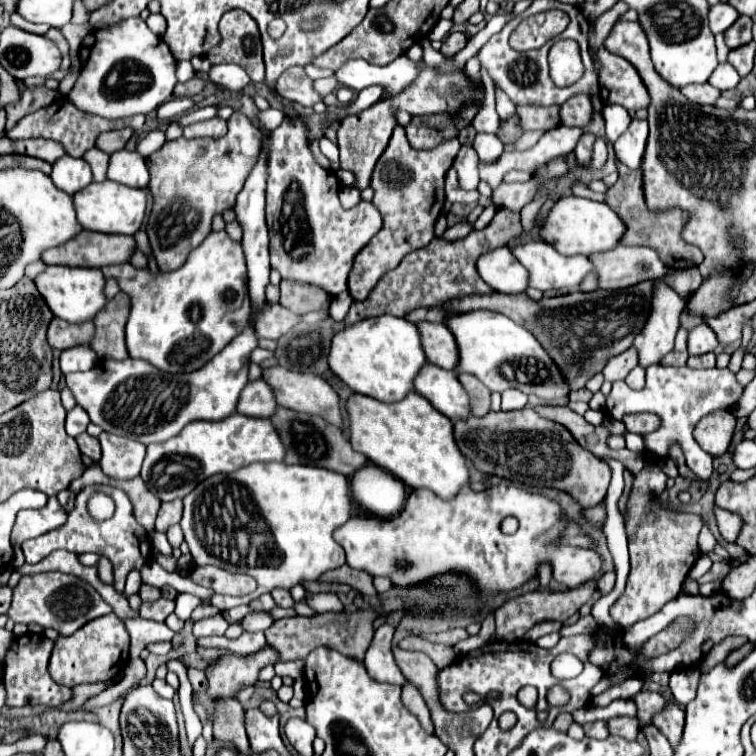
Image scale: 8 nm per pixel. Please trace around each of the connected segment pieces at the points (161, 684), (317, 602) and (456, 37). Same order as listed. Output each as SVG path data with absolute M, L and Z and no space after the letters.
M154 679L154 681L152 681L152 687L154 687L154 691L156 691L160 697L166 697L166 699L172 699L174 693L176 693L164 679Z
M316 593L316 595L306 595L304 601L310 605L310 609L318 613L328 613L328 611L342 611L342 603L336 593Z
M452 33L452 35L448 35L448 37L444 39L440 53L442 53L446 59L452 59L458 51L462 51L462 49L466 47L466 43L468 43L468 39L466 39L464 33Z

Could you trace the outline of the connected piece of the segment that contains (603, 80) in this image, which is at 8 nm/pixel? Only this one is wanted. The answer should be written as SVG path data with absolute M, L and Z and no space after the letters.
M596 51L600 61L600 95L604 103L618 103L628 111L646 109L650 105L648 89L644 87L638 71L624 57L610 51Z

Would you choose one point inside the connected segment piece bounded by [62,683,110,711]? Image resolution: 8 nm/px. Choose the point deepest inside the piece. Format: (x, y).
(82, 693)

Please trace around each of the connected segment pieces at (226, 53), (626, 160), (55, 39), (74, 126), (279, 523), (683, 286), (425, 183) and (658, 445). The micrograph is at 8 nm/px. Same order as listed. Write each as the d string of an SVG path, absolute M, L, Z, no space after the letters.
M232 9L220 19L220 43L208 51L212 65L236 63L252 79L252 83L264 81L262 41L256 21L242 9Z
M632 119L628 129L614 143L616 157L624 165L628 165L630 169L638 169L642 163L646 139L648 139L648 121L646 119Z
M50 29L48 33L46 33L46 37L60 49L60 53L62 53L62 57L64 55L68 55L68 43L66 43L66 39L62 37L62 33L58 31L58 29Z
M60 97L56 103L52 103L50 107L44 107L36 113L30 113L26 115L14 129L6 132L6 136L12 140L30 139L42 137L42 139L52 139L52 141L58 141L62 143L64 151L72 157L80 157L84 155L88 149L94 147L96 143L96 137L102 133L102 131L110 131L110 129L122 129L122 127L132 127L132 129L140 129L144 125L144 117L142 115L136 115L136 117L130 117L130 119L118 119L118 121L108 121L108 119L102 119L102 117L94 117L94 115L86 115L82 111L78 111L66 97Z
M254 463L254 465L248 465L248 467L242 467L238 471L232 471L232 473L226 473L226 475L214 475L214 477L208 477L204 479L202 483L198 483L198 487L188 493L184 497L184 515L182 515L182 521L180 521L180 527L184 531L184 541L188 543L190 547L190 553L194 557L194 563L196 565L242 565L242 567L248 567L248 571L242 571L242 573L250 573L256 583L258 583L258 589L246 597L230 597L230 595L212 595L212 597L206 597L206 599L200 599L192 593L178 593L176 597L176 615L182 619L182 621L188 621L190 619L190 613L202 605L202 603L208 603L208 605L214 605L218 607L220 611L226 611L230 607L236 607L236 605L242 605L242 603L250 603L254 597L262 595L262 593L270 593L272 589L276 587L282 587L282 589L290 589L294 587L296 583L304 581L304 579L318 579L322 573L330 571L330 569L338 569L346 563L346 557L344 557L344 549L334 541L332 537L332 531L336 527L340 527L342 523L346 523L346 519L350 519L350 487L348 487L348 481L344 475L338 475L336 471L328 471L328 469L322 469L322 467L312 467L312 465L286 465L286 463Z
M690 267L690 269L678 269L674 271L670 277L664 277L664 281L674 287L678 291L678 295L682 295L682 299L690 297L690 293L694 293L700 283L704 281L698 267Z
M396 125L392 139L370 177L370 187L374 189L372 203L382 215L382 229L356 255L348 277L348 289L354 301L364 301L386 271L396 269L408 253L426 247L434 239L434 223L444 207L444 175L454 163L458 149L458 139L452 139L430 151L416 151L410 147L404 129Z
M652 365L646 367L646 387L642 391L630 389L624 381L616 381L612 385L612 391L606 399L606 407L610 407L610 417L622 419L626 413L656 413L662 419L662 425L658 431L644 435L644 453L656 461L666 459L670 445L680 445L686 465L702 479L706 481L712 475L712 457L698 447L698 443L692 437L692 431L704 415L716 409L734 409L742 387L738 385L734 373L730 369L690 369L690 367L666 367L666 365Z

